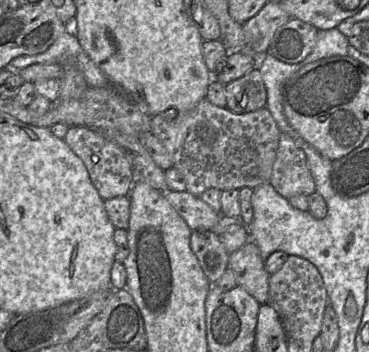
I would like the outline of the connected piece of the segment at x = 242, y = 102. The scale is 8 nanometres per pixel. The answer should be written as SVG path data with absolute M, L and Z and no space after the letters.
M252 69L242 77L225 85L226 107L242 114L264 108L267 91L258 69Z

